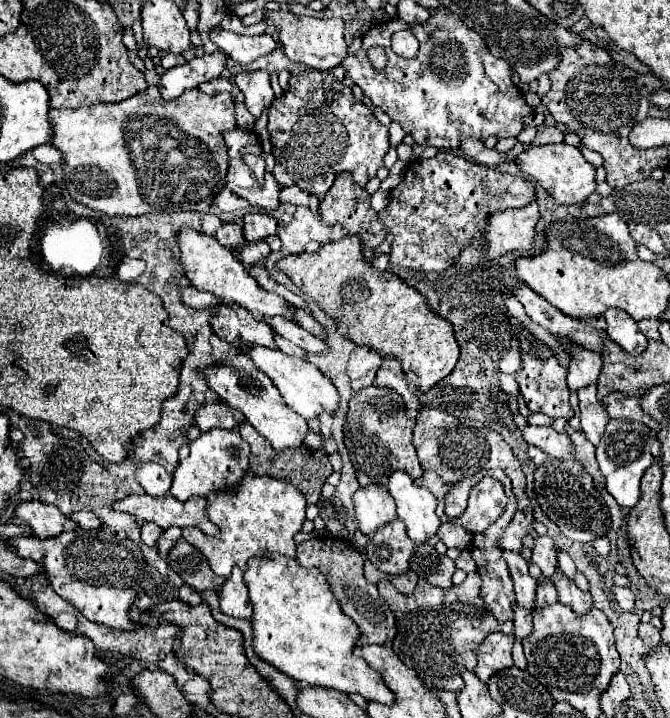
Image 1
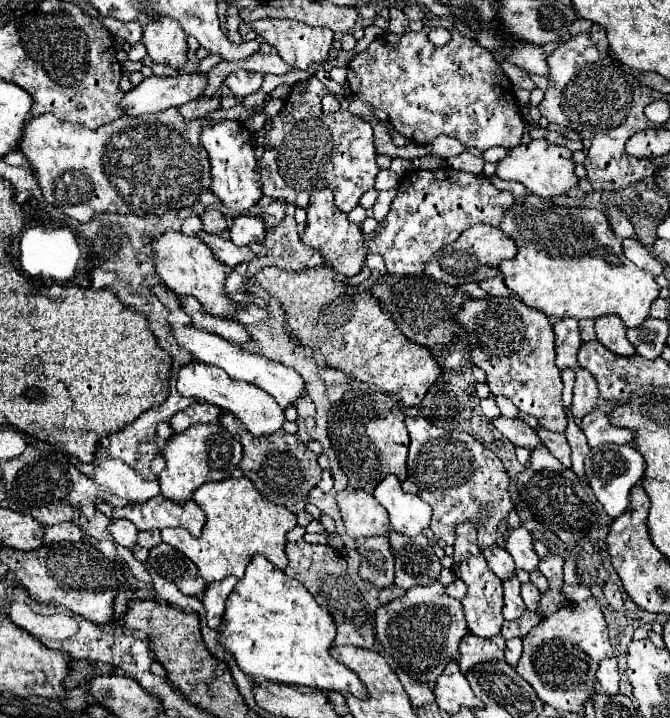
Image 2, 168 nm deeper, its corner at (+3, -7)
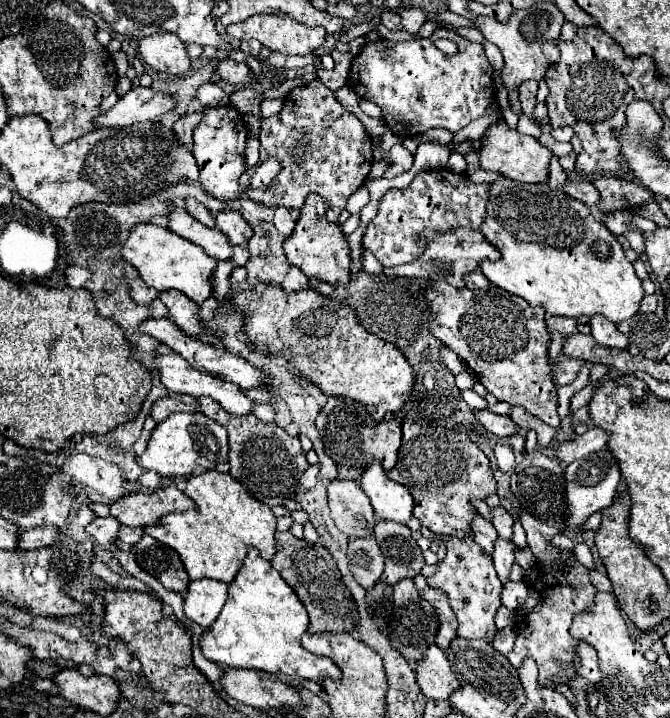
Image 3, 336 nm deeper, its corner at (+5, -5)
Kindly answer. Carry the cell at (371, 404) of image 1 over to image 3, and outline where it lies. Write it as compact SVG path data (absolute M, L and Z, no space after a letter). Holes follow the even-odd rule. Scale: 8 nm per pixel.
M330 397L316 417L316 429L322 437L324 451L338 465L340 479L360 479L364 465L370 465L372 461L380 461L386 471L396 465L396 453L402 443L402 419L376 423L368 417L364 405L340 397Z

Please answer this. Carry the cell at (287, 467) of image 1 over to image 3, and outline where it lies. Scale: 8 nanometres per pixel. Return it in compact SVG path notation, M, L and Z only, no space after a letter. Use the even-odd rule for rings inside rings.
M200 397L200 411L216 419L228 431L228 463L230 475L240 481L252 497L266 503L268 507L284 505L286 499L294 499L296 487L300 483L300 475L308 469L306 453L300 447L298 437L290 437L282 427L276 423L264 423L254 413L236 417L220 407L220 403L212 401L210 397Z

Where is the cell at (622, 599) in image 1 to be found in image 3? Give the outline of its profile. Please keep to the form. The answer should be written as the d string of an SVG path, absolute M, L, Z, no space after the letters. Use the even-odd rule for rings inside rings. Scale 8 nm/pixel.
M594 569L590 571L590 583L598 589L598 591L612 591L612 585L610 585L610 579L606 577L606 573Z

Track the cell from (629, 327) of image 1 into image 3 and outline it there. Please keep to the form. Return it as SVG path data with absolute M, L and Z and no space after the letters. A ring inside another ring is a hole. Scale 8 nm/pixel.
M594 315L590 319L590 325L592 325L592 337L596 339L596 343L604 347L616 347L616 349L628 347L628 339L604 315Z

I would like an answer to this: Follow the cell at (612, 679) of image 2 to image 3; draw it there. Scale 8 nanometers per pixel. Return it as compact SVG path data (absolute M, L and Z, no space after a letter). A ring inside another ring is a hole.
M576 645L576 673L582 675L584 679L592 681L592 683L598 683L602 677L600 677L600 671L598 671L598 661L596 661L596 651L590 647L590 645Z

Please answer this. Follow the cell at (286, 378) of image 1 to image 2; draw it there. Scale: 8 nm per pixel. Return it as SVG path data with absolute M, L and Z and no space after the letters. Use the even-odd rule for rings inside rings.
M172 325L172 331L176 335L176 341L180 343L180 347L188 349L198 361L202 363L208 363L208 365L216 365L216 367L222 367L224 371L228 371L228 375L232 379L242 379L242 381L248 381L248 383L254 383L258 385L260 389L264 389L266 393L270 393L278 405L282 409L286 409L288 405L294 405L294 401L306 397L306 387L304 387L304 379L300 373L296 373L294 369L282 365L282 363L276 363L276 361L270 361L262 355L254 355L254 353L248 353L246 349L234 345L234 343L228 343L226 339L218 337L218 335L212 335L212 333L206 333L202 329L194 329L194 327L182 327L182 325Z

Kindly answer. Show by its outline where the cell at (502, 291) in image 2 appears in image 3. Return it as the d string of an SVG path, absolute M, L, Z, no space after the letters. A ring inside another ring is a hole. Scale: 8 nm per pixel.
M478 269L472 271L472 273L468 273L468 275L464 275L464 283L466 283L468 289L480 289L480 287L488 287L490 285L488 279L482 277L482 273Z

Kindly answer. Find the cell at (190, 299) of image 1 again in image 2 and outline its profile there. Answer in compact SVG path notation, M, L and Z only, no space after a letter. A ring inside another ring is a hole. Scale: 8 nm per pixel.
M158 283L158 285L154 287L154 293L156 293L156 297L162 301L162 305L166 305L170 311L176 311L176 309L180 309L178 295L176 295L174 291L166 289L162 283Z

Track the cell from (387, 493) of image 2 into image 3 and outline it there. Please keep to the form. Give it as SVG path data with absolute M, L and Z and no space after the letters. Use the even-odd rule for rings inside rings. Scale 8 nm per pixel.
M374 461L364 469L360 477L360 487L368 495L378 519L406 523L412 517L414 499L410 491L404 485L388 479L380 463Z

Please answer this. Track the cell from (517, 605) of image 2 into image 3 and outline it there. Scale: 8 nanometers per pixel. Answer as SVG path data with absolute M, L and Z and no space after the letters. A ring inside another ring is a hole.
M498 537L494 543L492 561L494 561L494 567L496 567L502 583L508 583L508 573L510 573L510 567L514 563L514 549L516 549L516 545L508 539L502 539L502 537Z

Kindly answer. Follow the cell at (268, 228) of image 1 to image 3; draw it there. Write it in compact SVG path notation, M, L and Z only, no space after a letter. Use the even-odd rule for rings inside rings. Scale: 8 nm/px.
M220 211L214 215L216 227L228 237L230 245L246 245L252 237L252 227L234 211Z

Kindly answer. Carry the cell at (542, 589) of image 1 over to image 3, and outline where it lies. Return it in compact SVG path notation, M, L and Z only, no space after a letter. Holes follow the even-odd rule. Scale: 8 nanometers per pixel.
M510 581L502 589L502 605L508 609L516 609L516 605L526 601L526 593L528 593L528 587L524 581L518 581L518 583Z

